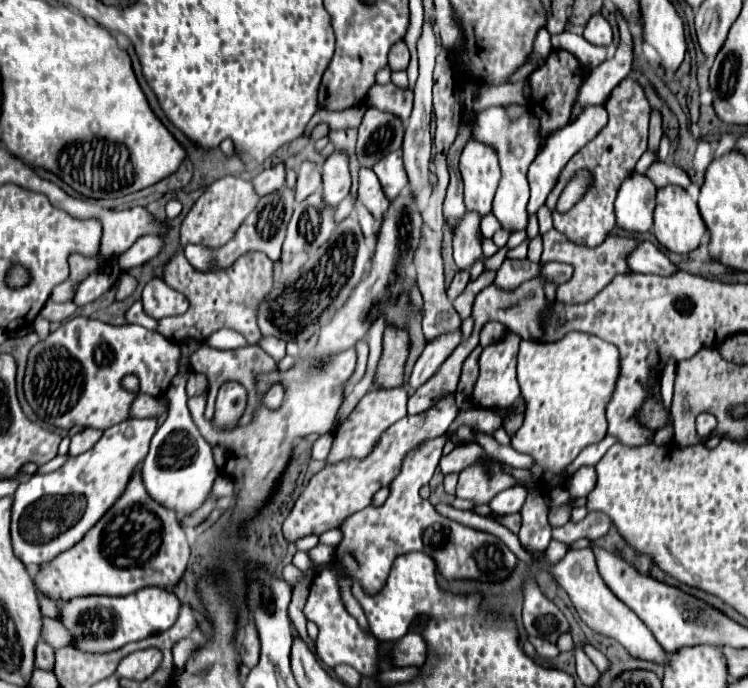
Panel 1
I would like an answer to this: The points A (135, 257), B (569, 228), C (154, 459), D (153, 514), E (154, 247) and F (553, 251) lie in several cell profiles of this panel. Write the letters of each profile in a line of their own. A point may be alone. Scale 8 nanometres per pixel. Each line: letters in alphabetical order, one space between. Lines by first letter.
A E
B
C
D
F

